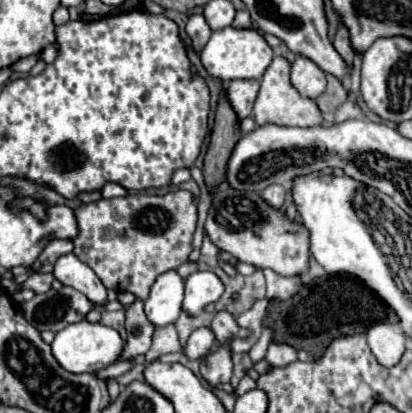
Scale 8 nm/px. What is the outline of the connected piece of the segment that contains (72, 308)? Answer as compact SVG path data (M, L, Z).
M73 287L49 289L47 293L39 293L33 299L21 303L23 317L39 331L61 331L67 325L79 323L91 309L99 311L117 311L123 305L119 301L107 301L105 305L93 305L81 291Z

